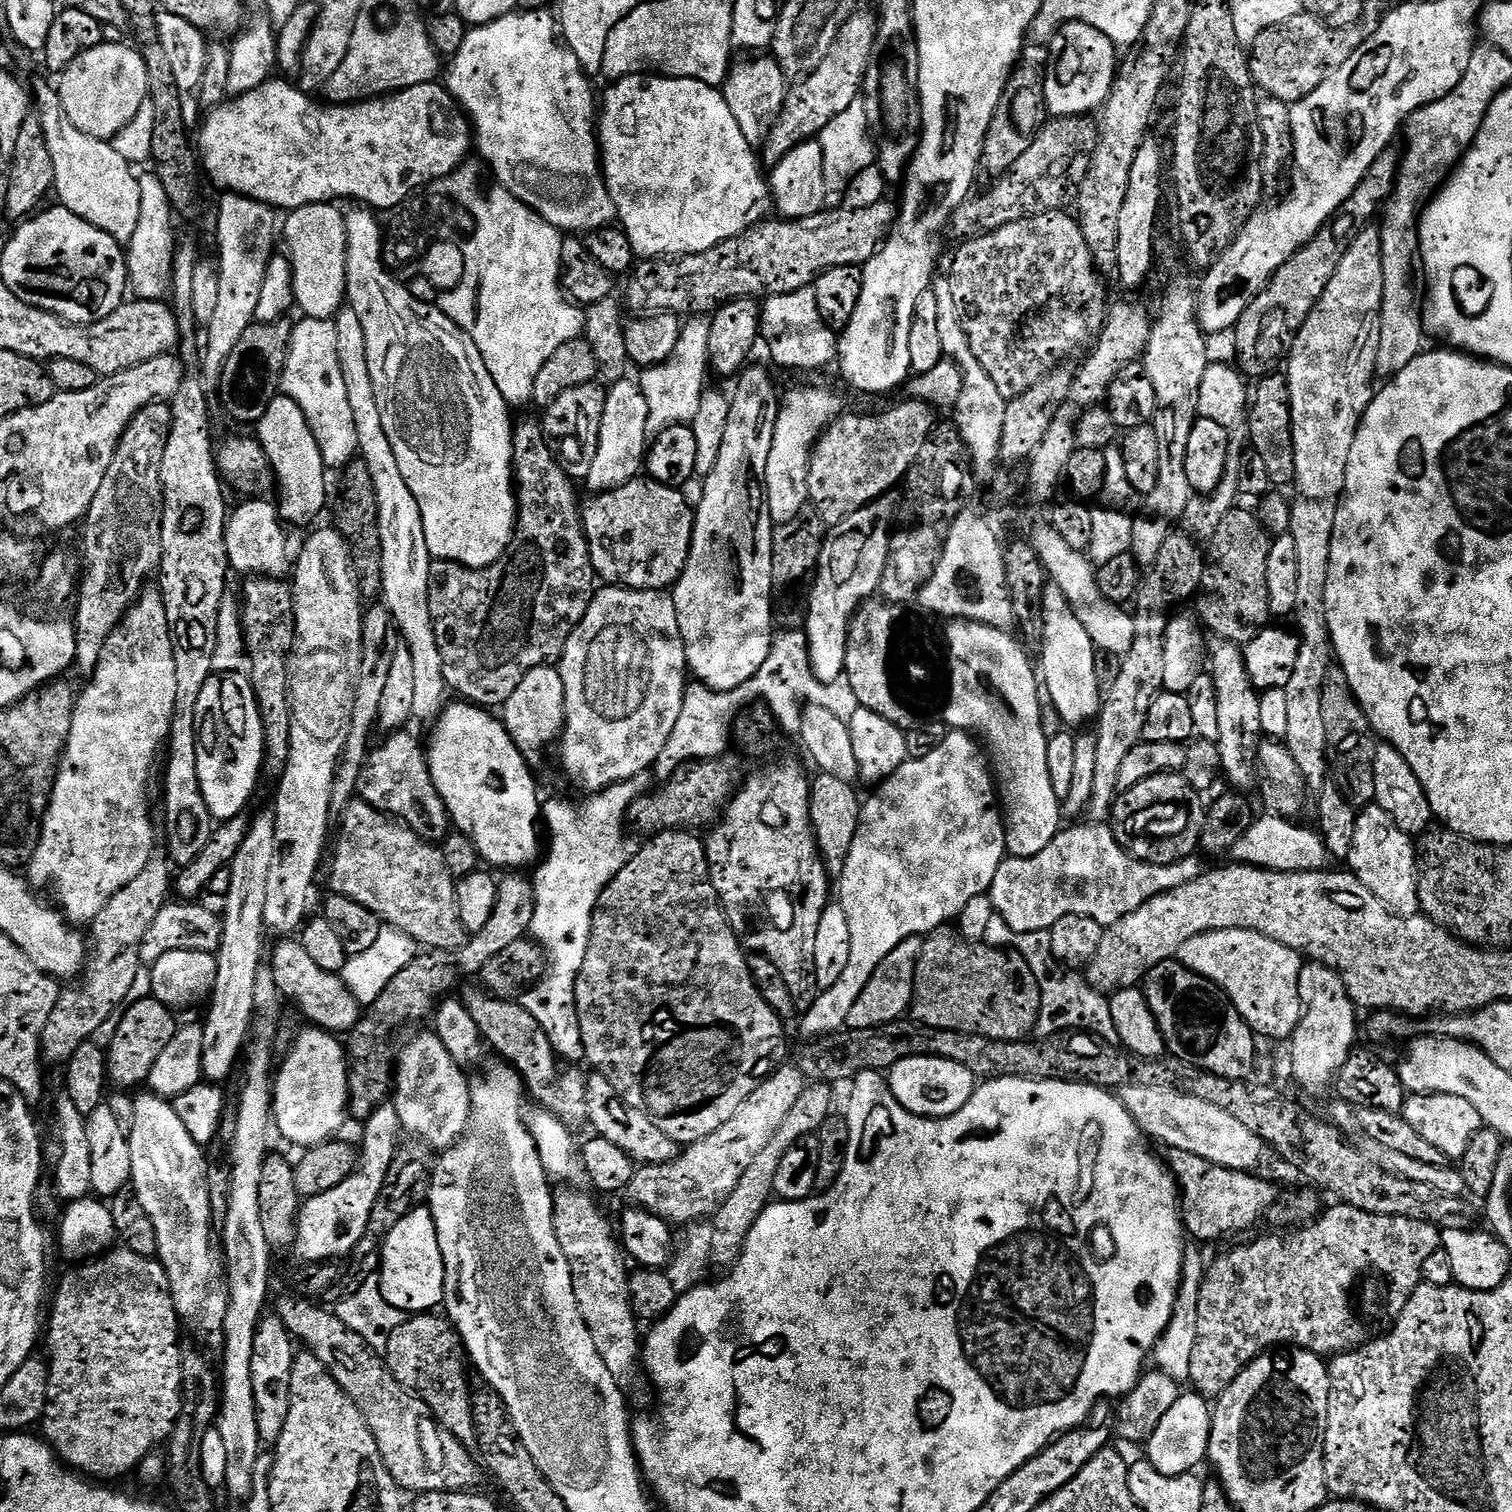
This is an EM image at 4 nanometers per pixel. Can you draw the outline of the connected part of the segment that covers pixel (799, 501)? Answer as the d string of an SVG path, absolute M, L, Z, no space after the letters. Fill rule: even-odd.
M792 388L783 393L774 442L770 442L770 458L766 458L766 486L773 525L790 522L809 507L808 461L812 459L812 449L829 424L844 411L843 402L828 388Z

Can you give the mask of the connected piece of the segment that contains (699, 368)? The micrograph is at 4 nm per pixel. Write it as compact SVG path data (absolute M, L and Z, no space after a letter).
M689 317L681 327L678 345L664 363L647 368L641 373L638 383L646 395L646 404L650 407L647 432L656 435L664 428L674 424L690 424L698 414L699 403L705 391L706 374L709 375L710 365L709 342L710 324L707 317Z

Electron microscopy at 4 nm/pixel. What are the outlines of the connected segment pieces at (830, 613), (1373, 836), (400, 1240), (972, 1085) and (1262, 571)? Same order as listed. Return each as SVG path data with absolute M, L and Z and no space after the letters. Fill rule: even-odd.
M892 494L881 496L870 505L871 512L872 516L857 514L827 529L816 575L807 593L808 653L814 674L824 684L844 676L846 642L852 616L865 600L875 597L880 591L882 570L886 570L890 538L898 516L897 497Z
M1375 806L1359 809L1354 830L1354 846L1350 850L1346 864L1352 875L1360 879L1362 886L1372 891L1391 912L1397 912L1399 916L1415 916L1420 912L1418 848L1413 837L1403 832L1398 822L1394 822L1394 818L1386 814L1386 810Z
M427 1206L414 1208L410 1214L406 1214L406 1218L398 1222L398 1226L394 1226L394 1230L390 1230L384 1240L384 1259L378 1273L378 1285L381 1298L405 1314L428 1314L443 1305L444 1259L438 1246L438 1230L434 1226L432 1211Z
M911 1056L902 1062L895 1064L887 1073L888 1085L892 1088L894 1098L908 1112L916 1116L939 1118L949 1116L975 1094L978 1081L966 1066L958 1066L958 1062L950 1062L946 1058L934 1058L933 1056Z
M1237 506L1226 514L1226 518L1222 518L1208 549L1204 577L1200 583L1198 599L1195 601L1195 604L1197 603L1195 611L1198 613L1201 625L1209 633L1212 631L1216 638L1247 646L1257 636L1260 629L1269 623L1266 562L1271 549L1270 533L1260 523L1260 517L1255 511L1247 512L1243 506Z

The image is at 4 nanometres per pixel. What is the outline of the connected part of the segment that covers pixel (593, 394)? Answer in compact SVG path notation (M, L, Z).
M593 382L590 384L583 384L582 386L574 386L574 390L566 390L566 394L558 394L556 401L550 405L543 413L544 420L542 419L542 427L544 429L545 437L550 441L552 453L556 456L556 461L562 466L562 470L567 476L572 477L573 481L583 481L590 474L590 466L594 466L594 454L598 454L598 442L600 441L600 427L602 426L602 414L606 406L606 392L602 387L599 388L599 383Z

